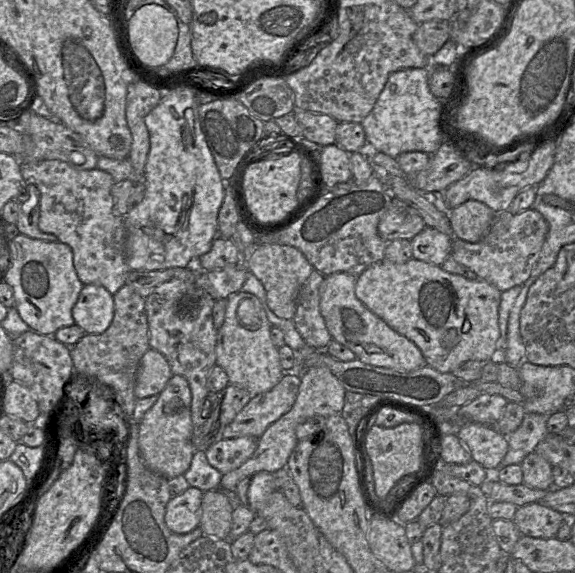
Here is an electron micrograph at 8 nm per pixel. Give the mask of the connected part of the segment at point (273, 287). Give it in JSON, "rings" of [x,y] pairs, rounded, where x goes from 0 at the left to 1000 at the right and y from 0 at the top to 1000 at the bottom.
{"rings":[[[445,419],[443,436],[424,449],[419,459],[459,499],[464,531],[473,545],[485,555],[510,557],[520,506],[546,471],[529,443],[510,429],[485,424],[449,424]]]}

